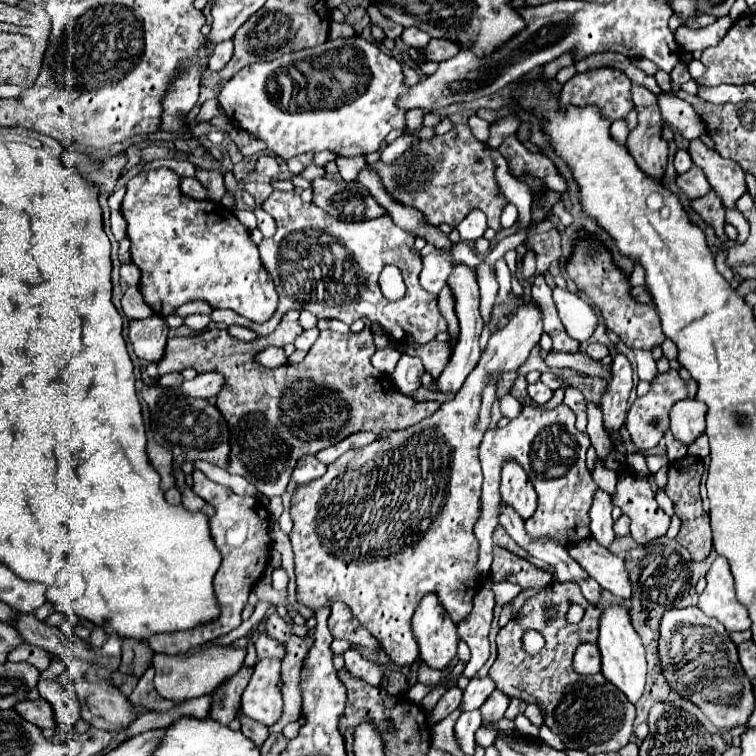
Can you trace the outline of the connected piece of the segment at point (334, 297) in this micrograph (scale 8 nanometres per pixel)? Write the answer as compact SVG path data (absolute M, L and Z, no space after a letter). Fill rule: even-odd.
M277 190L263 202L263 210L277 222L277 232L261 240L259 254L263 266L275 280L279 306L265 324L233 318L233 310L213 310L213 322L225 326L239 324L255 330L259 336L267 336L277 328L287 310L299 308L313 312L317 318L337 318L345 324L353 324L355 320L379 324L389 338L401 344L427 344L435 340L439 332L447 330L447 322L437 308L437 296L425 292L419 284L421 256L413 248L415 236L395 226L389 214L365 222L343 222L325 214L325 210L317 208L313 202L305 204L297 192ZM387 264L401 270L407 286L405 298L399 302L389 302L379 290L377 278Z

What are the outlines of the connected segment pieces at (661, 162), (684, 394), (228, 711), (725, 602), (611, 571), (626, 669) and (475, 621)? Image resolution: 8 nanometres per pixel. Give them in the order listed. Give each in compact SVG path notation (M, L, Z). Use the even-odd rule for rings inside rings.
M633 84L631 96L639 124L629 132L627 148L645 174L661 178L667 166L667 142L661 138L663 118L657 106L657 94L649 92L645 86Z
M669 370L665 374L659 374L653 382L651 382L651 390L647 396L637 398L627 414L627 424L625 428L631 434L631 440L635 444L635 452L643 452L649 448L655 448L659 444L659 440L663 438L665 430L669 428L669 410L675 402L683 400L683 398L695 398L697 392L697 382L695 380L681 380L681 376L677 374L677 370Z
M243 666L231 680L227 680L223 686L217 688L217 692L213 694L209 718L217 720L219 724L229 724L231 720L237 718L237 712L241 706L241 694L249 684L251 674L253 674L253 668Z
M717 556L707 574L707 588L699 598L699 608L707 616L717 618L729 632L747 630L751 626L745 606L737 602L733 574L723 556Z
M585 538L569 546L569 554L581 564L581 568L593 580L601 584L601 588L625 600L631 598L631 580L623 558L611 554L607 548L599 546L593 538Z
M611 606L603 610L601 616L601 628L599 628L599 650L601 650L601 660L603 660L603 676L615 684L627 698L629 702L637 702L643 694L645 688L645 674L647 674L647 660L645 660L645 648L641 638L635 634L629 614L621 606Z
M481 588L479 594L473 600L471 614L461 622L457 628L459 638L467 642L471 648L471 660L467 662L463 676L475 678L477 672L483 668L483 664L489 660L489 626L493 620L493 608L495 608L495 594L491 588Z

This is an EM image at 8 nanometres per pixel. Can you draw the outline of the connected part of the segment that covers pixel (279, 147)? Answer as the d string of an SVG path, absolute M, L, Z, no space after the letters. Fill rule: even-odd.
M353 36L327 40L317 48L285 54L271 62L245 66L221 86L217 100L227 118L263 140L283 160L321 150L335 152L337 156L367 156L379 150L379 144L391 130L405 130L405 112L395 106L395 100L407 90L401 64L383 54L375 44ZM327 66L337 66L333 78L343 90L353 90L347 102L325 102L325 80L319 76Z

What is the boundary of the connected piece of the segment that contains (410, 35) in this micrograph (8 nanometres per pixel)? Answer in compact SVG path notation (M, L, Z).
M407 28L407 30L403 30L401 40L403 40L407 46L411 46L411 48L425 48L427 42L431 40L431 36L429 36L427 32L417 30L417 28Z

